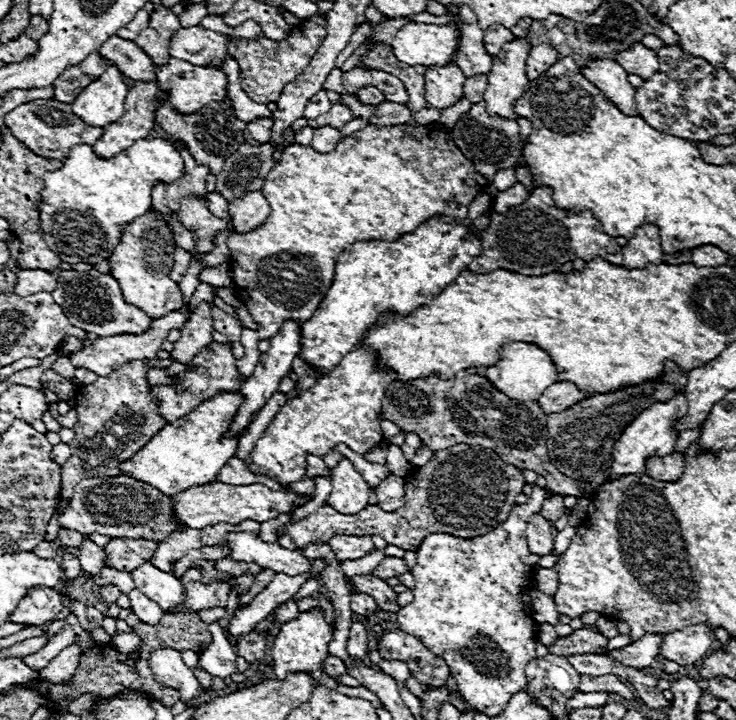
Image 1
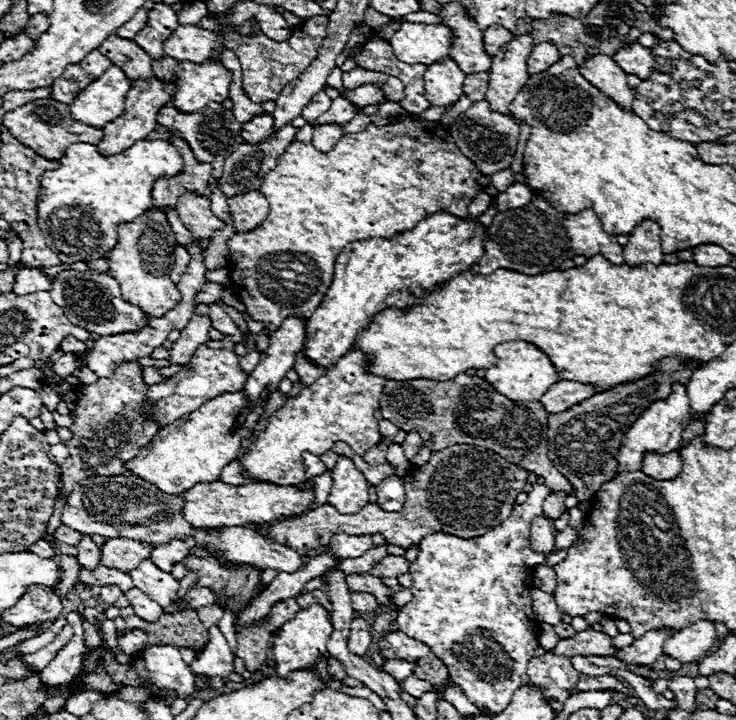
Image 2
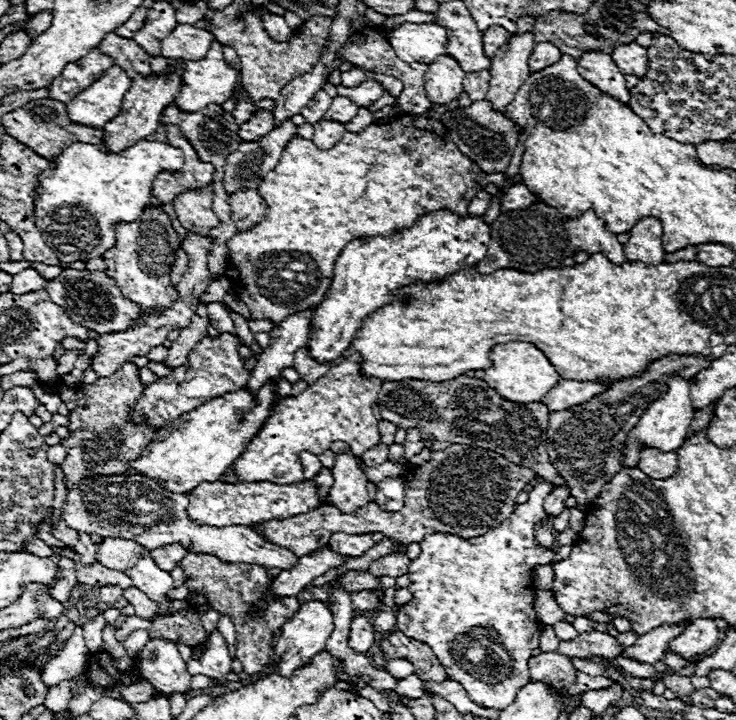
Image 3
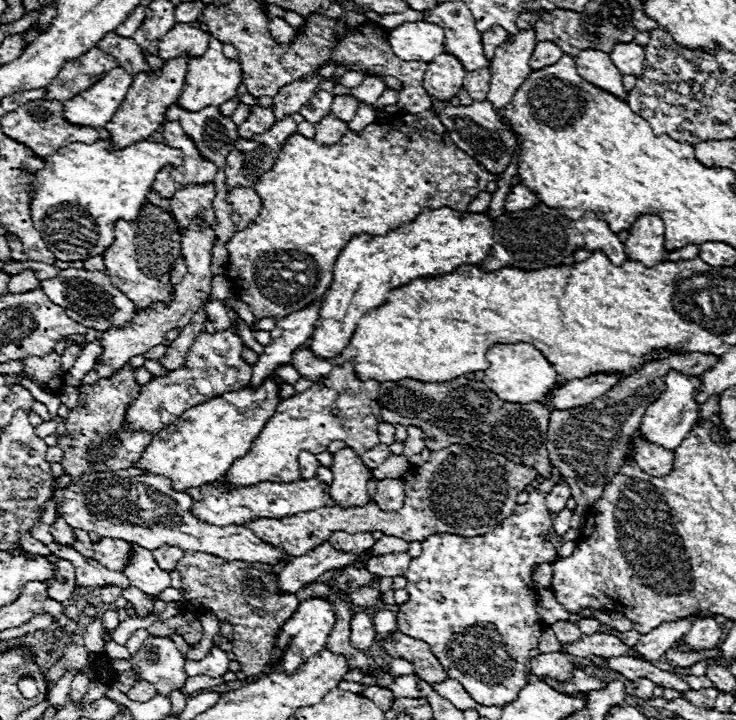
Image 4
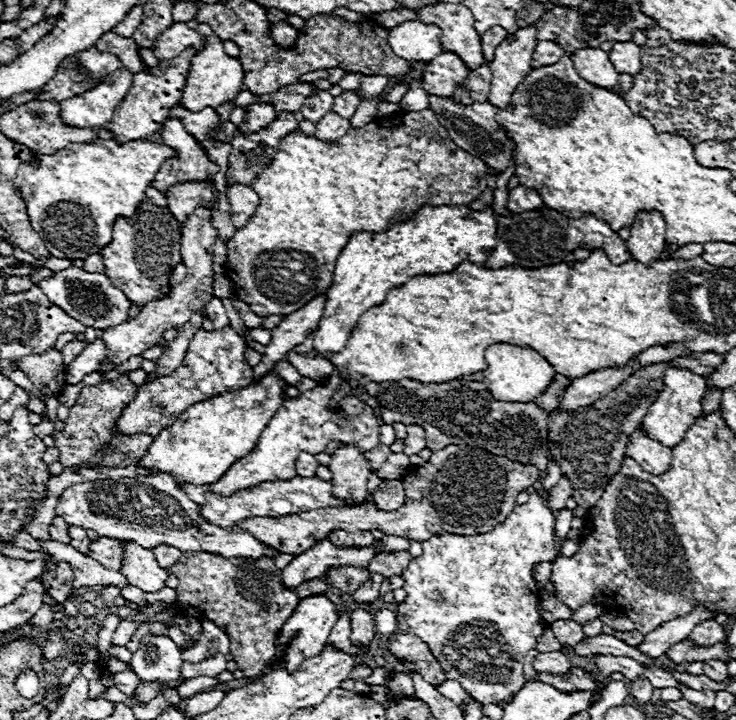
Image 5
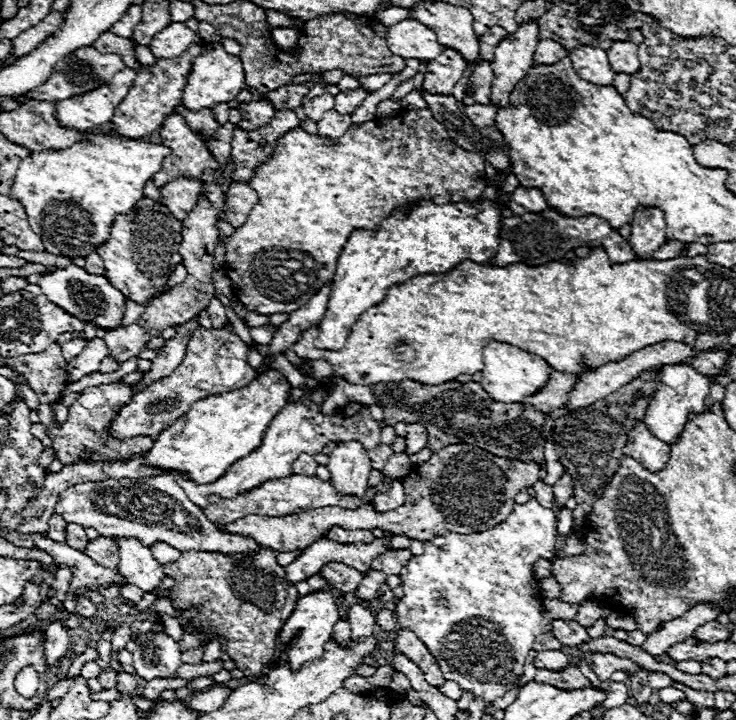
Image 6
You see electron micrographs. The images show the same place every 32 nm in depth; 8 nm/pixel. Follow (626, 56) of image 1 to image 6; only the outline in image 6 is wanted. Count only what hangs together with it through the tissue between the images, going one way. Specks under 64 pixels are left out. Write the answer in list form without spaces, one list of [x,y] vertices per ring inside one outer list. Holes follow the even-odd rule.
[[[616,40],[608,52],[608,62],[612,64],[614,72],[624,72],[624,74],[634,74],[640,70],[640,60],[638,60],[638,46],[634,42],[622,42]]]

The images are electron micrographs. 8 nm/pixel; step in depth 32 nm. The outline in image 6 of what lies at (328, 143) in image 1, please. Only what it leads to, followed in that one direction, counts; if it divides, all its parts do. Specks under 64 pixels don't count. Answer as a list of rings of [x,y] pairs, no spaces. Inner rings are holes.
[[[332,110],[332,112],[326,112],[322,116],[322,120],[318,122],[318,134],[326,136],[326,138],[338,138],[350,126],[352,126],[352,118],[350,116],[342,116],[340,112]]]

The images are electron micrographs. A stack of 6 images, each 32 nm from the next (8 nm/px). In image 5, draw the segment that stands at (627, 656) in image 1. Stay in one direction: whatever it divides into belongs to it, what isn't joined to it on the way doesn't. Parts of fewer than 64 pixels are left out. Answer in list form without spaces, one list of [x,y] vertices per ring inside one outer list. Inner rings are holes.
[[[694,608],[688,616],[664,622],[662,626],[658,626],[656,630],[652,630],[650,634],[646,634],[644,642],[638,644],[638,648],[642,652],[646,652],[650,658],[658,658],[662,656],[670,646],[686,640],[692,632],[692,628],[704,620],[716,618],[716,612],[708,610],[708,608]]]

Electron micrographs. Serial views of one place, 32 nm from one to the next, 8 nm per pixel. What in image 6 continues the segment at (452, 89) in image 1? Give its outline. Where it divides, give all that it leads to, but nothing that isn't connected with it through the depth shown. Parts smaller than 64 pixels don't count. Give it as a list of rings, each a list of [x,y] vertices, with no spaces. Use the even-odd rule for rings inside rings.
[[[444,48],[440,56],[428,62],[422,88],[432,94],[452,94],[452,88],[462,78],[464,70],[466,60],[460,58],[460,52]]]

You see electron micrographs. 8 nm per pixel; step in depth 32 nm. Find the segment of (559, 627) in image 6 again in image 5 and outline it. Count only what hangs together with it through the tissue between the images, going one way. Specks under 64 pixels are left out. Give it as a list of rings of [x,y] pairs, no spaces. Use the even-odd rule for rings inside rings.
[[[566,620],[566,622],[552,622],[552,632],[558,638],[560,644],[564,646],[574,646],[578,642],[582,642],[586,638],[582,626],[574,620]]]

